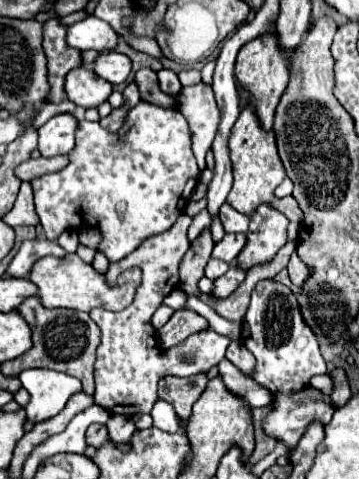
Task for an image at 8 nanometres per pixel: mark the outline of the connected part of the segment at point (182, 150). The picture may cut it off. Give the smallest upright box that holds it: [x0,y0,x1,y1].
[30,101,198,261]

